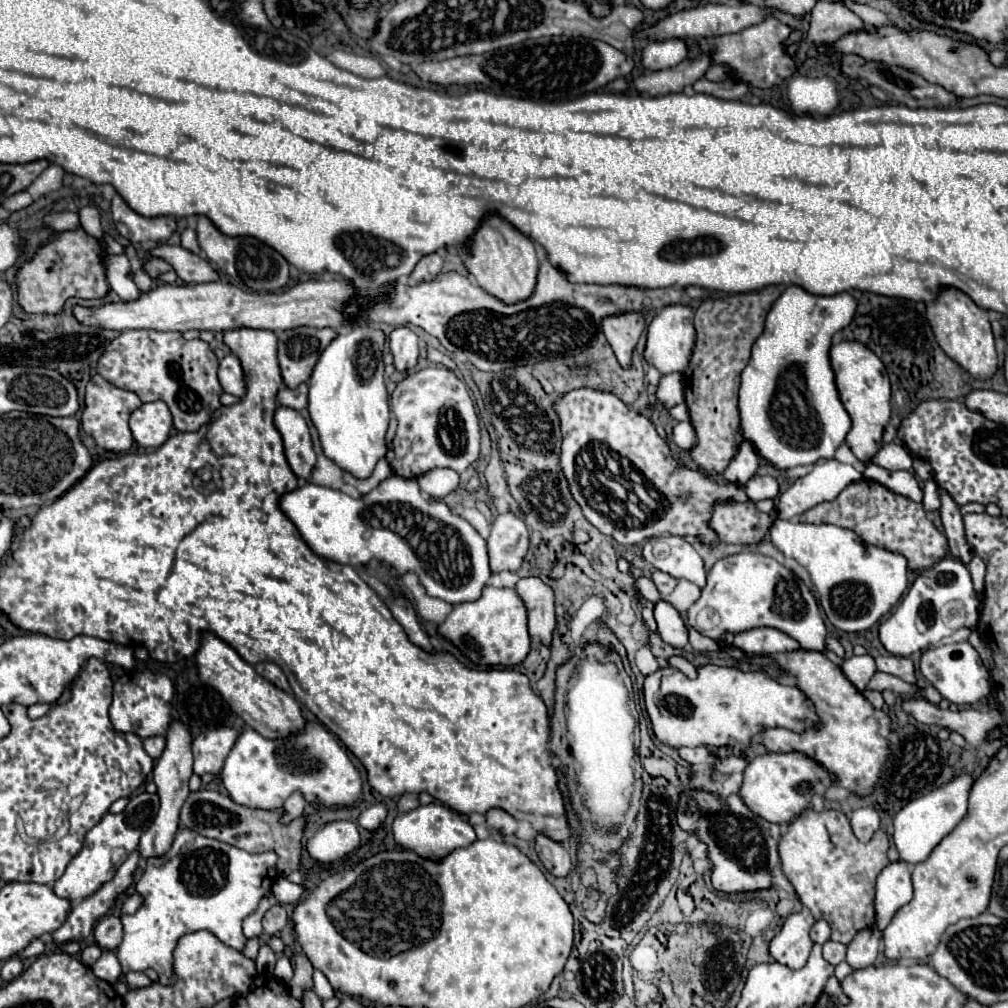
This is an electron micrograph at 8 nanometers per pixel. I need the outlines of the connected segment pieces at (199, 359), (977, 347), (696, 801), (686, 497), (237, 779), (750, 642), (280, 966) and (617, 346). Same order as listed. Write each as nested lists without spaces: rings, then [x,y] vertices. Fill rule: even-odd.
[[[149,330],[121,332],[107,342],[97,364],[97,372],[113,386],[135,392],[143,402],[163,400],[173,414],[173,426],[181,432],[195,432],[209,422],[213,414],[211,378],[217,378],[217,368],[219,358],[207,342],[185,340],[181,332]]]
[[[943,286],[937,294],[937,298],[927,304],[925,316],[937,336],[937,342],[945,350],[945,354],[957,364],[961,364],[967,372],[973,372],[973,376],[989,378],[999,366],[997,352],[995,352],[995,340],[989,324],[989,314],[985,308],[979,308],[965,292],[953,288],[953,286]]]
[[[683,790],[675,810],[681,830],[693,834],[707,846],[707,860],[711,864],[711,884],[719,892],[755,892],[773,886],[771,870],[779,866],[777,844],[781,838],[779,826],[753,814],[737,794],[723,798],[705,790]]]
[[[585,386],[575,388],[575,390],[559,396],[553,404],[553,410],[559,416],[561,434],[563,434],[563,444],[561,444],[561,452],[559,452],[559,466],[561,466],[565,478],[569,482],[569,488],[571,488],[571,494],[573,494],[575,502],[581,506],[583,516],[595,528],[599,528],[605,536],[611,536],[613,540],[617,540],[623,546],[633,546],[633,544],[643,542],[643,538],[653,538],[653,536],[661,536],[661,534],[699,536],[707,546],[711,546],[717,540],[717,534],[709,528],[709,518],[711,518],[715,500],[723,500],[723,502],[727,502],[727,500],[745,502],[747,500],[745,490],[739,484],[713,482],[699,470],[679,468],[677,462],[671,456],[671,450],[669,450],[667,442],[657,434],[653,422],[649,418],[645,418],[643,414],[625,406],[625,402],[619,400],[619,396],[615,396],[613,392],[593,390],[593,388],[585,388]],[[607,452],[613,452],[621,458],[627,458],[633,464],[633,468],[637,468],[643,474],[643,478],[653,484],[655,492],[659,494],[655,510],[629,510],[627,502],[617,498],[617,494],[613,494],[613,490],[605,482]]]
[[[305,722],[305,728],[287,738],[269,740],[253,728],[245,728],[233,744],[221,780],[229,796],[253,810],[277,810],[293,794],[301,792],[307,804],[351,806],[361,796],[361,774],[341,748],[337,738],[319,722]]]
[[[753,628],[741,632],[735,636],[733,646],[743,650],[745,654],[779,654],[801,648],[797,640],[775,628]]]
[[[279,956],[277,960],[277,966],[275,966],[275,972],[273,972],[279,980],[283,982],[289,982],[293,978],[293,966],[291,966],[291,960],[285,958],[285,956]]]
[[[623,312],[615,316],[605,316],[601,320],[603,334],[611,348],[615,350],[621,366],[631,366],[631,352],[637,346],[641,332],[645,330],[645,318],[641,312]]]

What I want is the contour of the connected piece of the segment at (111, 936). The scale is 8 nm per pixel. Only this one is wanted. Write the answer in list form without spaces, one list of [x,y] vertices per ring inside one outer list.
[[[103,916],[93,928],[93,936],[101,948],[115,950],[123,940],[121,920],[117,916]]]

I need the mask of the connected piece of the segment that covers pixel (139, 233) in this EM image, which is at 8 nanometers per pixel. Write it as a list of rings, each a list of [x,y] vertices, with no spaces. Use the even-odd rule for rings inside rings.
[[[115,194],[111,200],[111,216],[113,216],[117,232],[123,238],[129,238],[129,242],[137,242],[137,244],[163,242],[175,232],[173,216],[145,218],[133,212],[119,194]]]

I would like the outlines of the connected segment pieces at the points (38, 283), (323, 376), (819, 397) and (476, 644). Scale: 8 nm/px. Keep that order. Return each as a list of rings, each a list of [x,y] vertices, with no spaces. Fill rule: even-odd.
[[[83,228],[63,232],[55,240],[51,240],[17,274],[19,304],[23,306],[23,310],[57,314],[67,298],[103,298],[107,294],[109,284],[105,284],[105,266],[101,262],[101,250],[101,242],[83,232]]]
[[[357,326],[349,334],[339,334],[321,354],[313,376],[309,380],[309,418],[319,434],[319,444],[323,454],[333,460],[341,470],[353,474],[355,478],[369,478],[377,460],[385,456],[385,432],[389,426],[389,404],[387,404],[387,388],[383,380],[383,348],[385,334],[377,328]]]
[[[789,286],[773,304],[765,330],[753,344],[751,360],[743,368],[739,388],[743,438],[753,440],[757,452],[777,468],[833,458],[851,428],[829,362],[833,334],[849,326],[857,308],[853,296],[841,294],[815,296],[799,286]]]
[[[485,586],[483,596],[475,602],[463,602],[453,608],[453,612],[439,626],[439,634],[449,638],[475,666],[517,666],[529,654],[529,632],[527,632],[527,612],[523,600],[513,588],[493,588]]]

